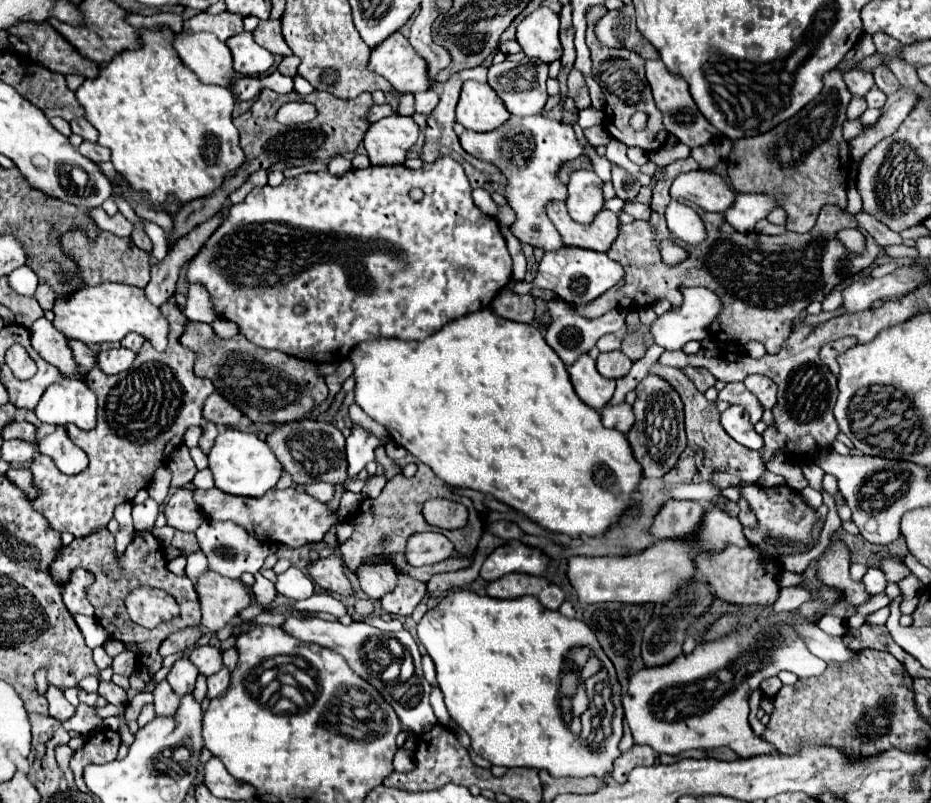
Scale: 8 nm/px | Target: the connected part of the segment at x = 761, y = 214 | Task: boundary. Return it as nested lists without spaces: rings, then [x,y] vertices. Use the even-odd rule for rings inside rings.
[[[737,194],[735,204],[723,212],[723,218],[737,232],[751,232],[755,224],[763,220],[775,206],[777,206],[775,196],[767,198],[763,194]]]

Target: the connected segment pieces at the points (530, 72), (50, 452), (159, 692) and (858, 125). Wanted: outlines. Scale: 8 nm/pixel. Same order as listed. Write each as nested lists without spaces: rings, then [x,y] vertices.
[[[523,60],[523,62],[501,62],[501,64],[493,64],[489,68],[489,86],[497,92],[497,96],[503,100],[505,108],[515,114],[515,116],[533,116],[533,114],[541,114],[543,106],[547,102],[547,70],[549,77],[557,78],[560,71],[560,61],[556,60],[549,66],[541,64],[539,60]]]
[[[59,426],[57,432],[51,432],[39,440],[39,452],[49,456],[63,474],[79,474],[87,468],[85,452],[73,446],[73,442],[65,436],[63,426]]]
[[[163,680],[155,688],[155,712],[157,716],[175,716],[181,700],[179,696],[169,688],[169,684]]]
[[[847,120],[845,124],[843,124],[843,136],[845,136],[845,140],[853,140],[853,138],[857,138],[861,132],[865,132],[867,130],[867,124],[863,124],[861,120]]]

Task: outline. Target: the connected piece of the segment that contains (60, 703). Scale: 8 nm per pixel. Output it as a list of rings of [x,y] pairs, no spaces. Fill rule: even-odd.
[[[49,686],[47,700],[49,700],[49,716],[51,718],[55,718],[59,722],[65,722],[75,714],[75,708],[67,702],[67,698],[63,696],[63,692],[59,688]]]

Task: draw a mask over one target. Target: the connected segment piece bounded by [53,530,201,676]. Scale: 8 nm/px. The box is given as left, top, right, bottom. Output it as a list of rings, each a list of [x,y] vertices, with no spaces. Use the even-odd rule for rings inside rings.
[[[97,530],[95,534],[91,534],[87,538],[73,540],[71,544],[67,545],[65,552],[61,554],[61,560],[57,560],[57,564],[53,564],[53,576],[63,584],[69,582],[69,574],[71,574],[73,564],[85,566],[97,576],[97,582],[89,590],[89,600],[93,600],[95,616],[97,616],[99,624],[107,630],[107,634],[113,640],[119,640],[125,646],[129,646],[129,644],[137,646],[137,666],[147,668],[149,676],[155,676],[155,672],[163,666],[163,658],[159,654],[161,642],[173,630],[181,630],[181,628],[187,628],[187,626],[197,626],[201,622],[201,608],[197,604],[197,594],[193,592],[193,582],[187,576],[171,574],[165,566],[167,560],[165,560],[165,556],[161,556],[161,550],[163,550],[161,544],[149,532],[147,534],[137,532],[135,538],[131,540],[127,552],[121,558],[117,558],[115,556],[113,534],[109,530]],[[139,584],[149,584],[149,586],[157,586],[157,588],[163,588],[163,590],[171,592],[173,598],[177,600],[177,604],[181,606],[179,624],[171,624],[173,628],[169,628],[169,624],[167,624],[167,628],[147,630],[147,628],[141,628],[139,624],[135,624],[133,620],[129,620],[129,614],[127,614],[127,608],[125,608],[125,596],[131,592],[131,588],[135,588]]]

